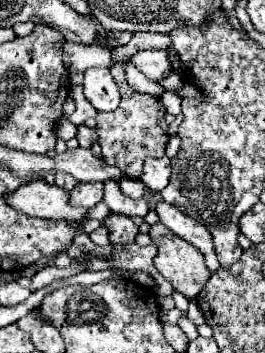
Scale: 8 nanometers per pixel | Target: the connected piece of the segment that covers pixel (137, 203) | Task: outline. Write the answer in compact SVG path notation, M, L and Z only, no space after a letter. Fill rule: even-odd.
M105 180L105 194L103 194L103 202L107 204L107 208L115 214L123 214L123 216L145 216L149 212L149 204L139 198L139 200L133 200L129 196L125 196L119 188L119 182L115 180Z

